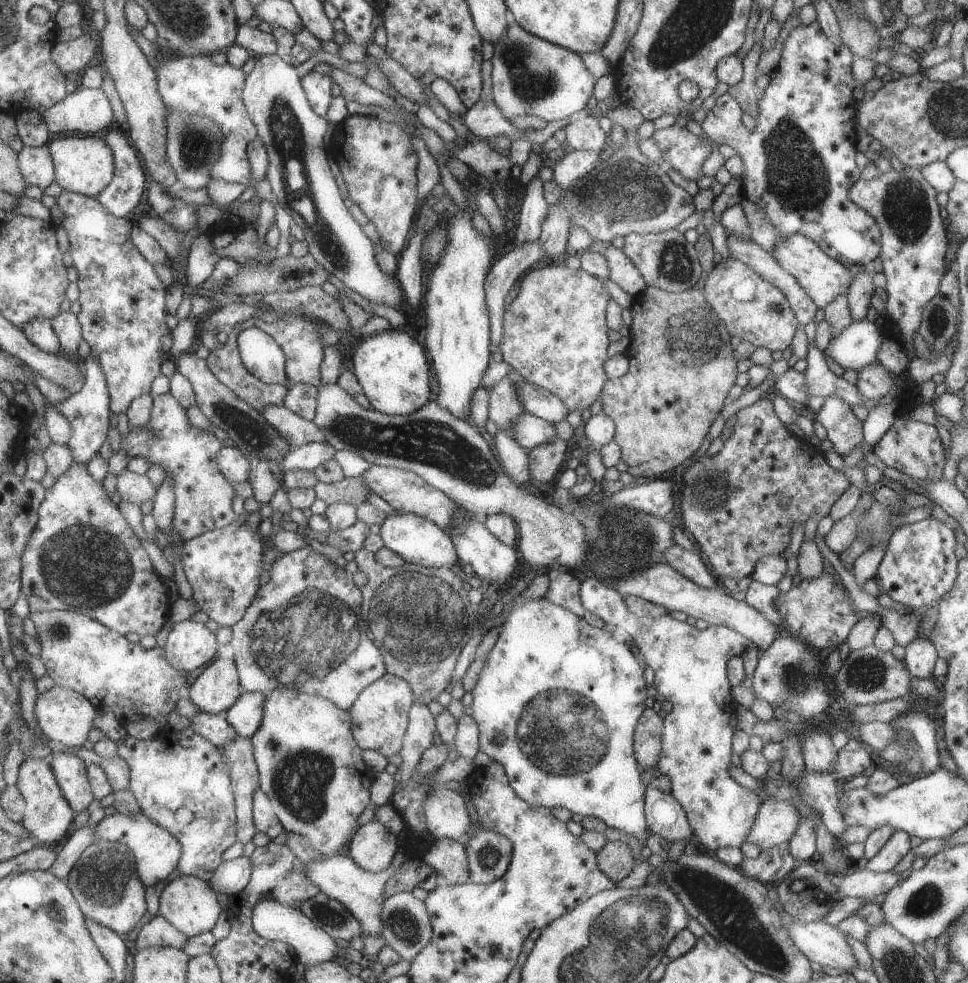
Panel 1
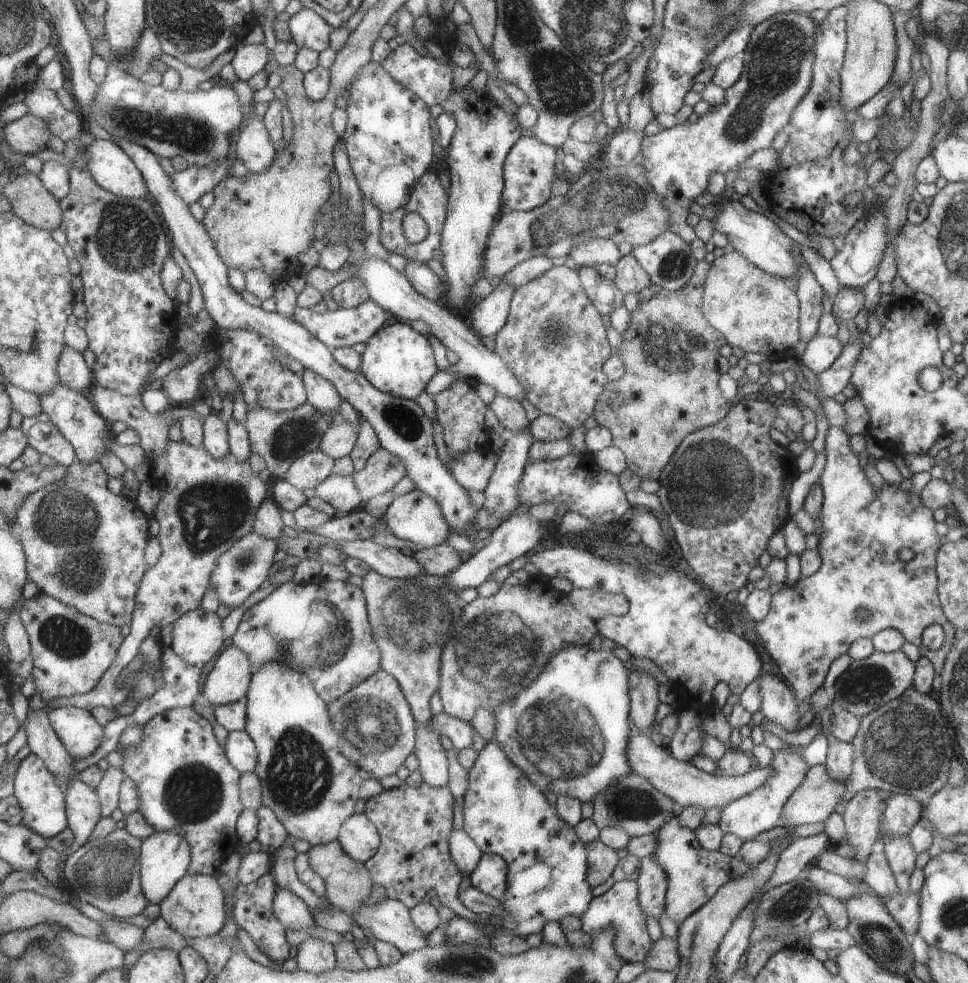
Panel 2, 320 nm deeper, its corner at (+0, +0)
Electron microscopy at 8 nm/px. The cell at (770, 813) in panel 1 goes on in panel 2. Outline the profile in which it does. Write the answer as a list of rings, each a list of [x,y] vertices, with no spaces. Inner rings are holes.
[[[824,764],[810,766],[801,784],[789,795],[782,806],[779,826],[792,829],[802,824],[822,823],[842,799],[845,785],[845,780],[838,781],[831,776]]]

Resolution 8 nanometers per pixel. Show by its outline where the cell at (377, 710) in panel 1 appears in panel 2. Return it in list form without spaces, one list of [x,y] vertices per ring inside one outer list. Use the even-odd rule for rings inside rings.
[[[383,669],[371,673],[357,686],[350,688],[341,696],[325,705],[333,730],[337,731],[343,742],[340,744],[340,753],[350,760],[359,770],[369,772],[373,778],[379,780],[383,776],[396,774],[403,760],[414,749],[416,722],[413,720],[409,705],[397,684],[397,681]]]

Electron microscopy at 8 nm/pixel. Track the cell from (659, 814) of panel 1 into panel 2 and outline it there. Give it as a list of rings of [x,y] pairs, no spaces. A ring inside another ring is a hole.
[[[627,773],[617,777],[609,786],[597,793],[592,800],[593,812],[590,819],[599,830],[605,826],[617,826],[629,837],[640,837],[644,834],[655,834],[656,830],[671,816],[681,812],[679,805],[669,797],[653,788],[645,778],[635,773]]]

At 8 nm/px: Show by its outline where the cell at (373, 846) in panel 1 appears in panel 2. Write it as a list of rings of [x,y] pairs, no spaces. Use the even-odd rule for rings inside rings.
[[[354,812],[341,823],[336,842],[349,858],[364,863],[376,853],[380,838],[364,813]]]

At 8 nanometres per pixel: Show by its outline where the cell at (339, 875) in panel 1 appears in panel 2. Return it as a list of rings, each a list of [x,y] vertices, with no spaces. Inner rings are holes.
[[[385,898],[383,901],[362,905],[354,914],[353,922],[377,941],[395,946],[402,954],[427,947],[423,934],[410,919],[410,910],[396,900]]]

